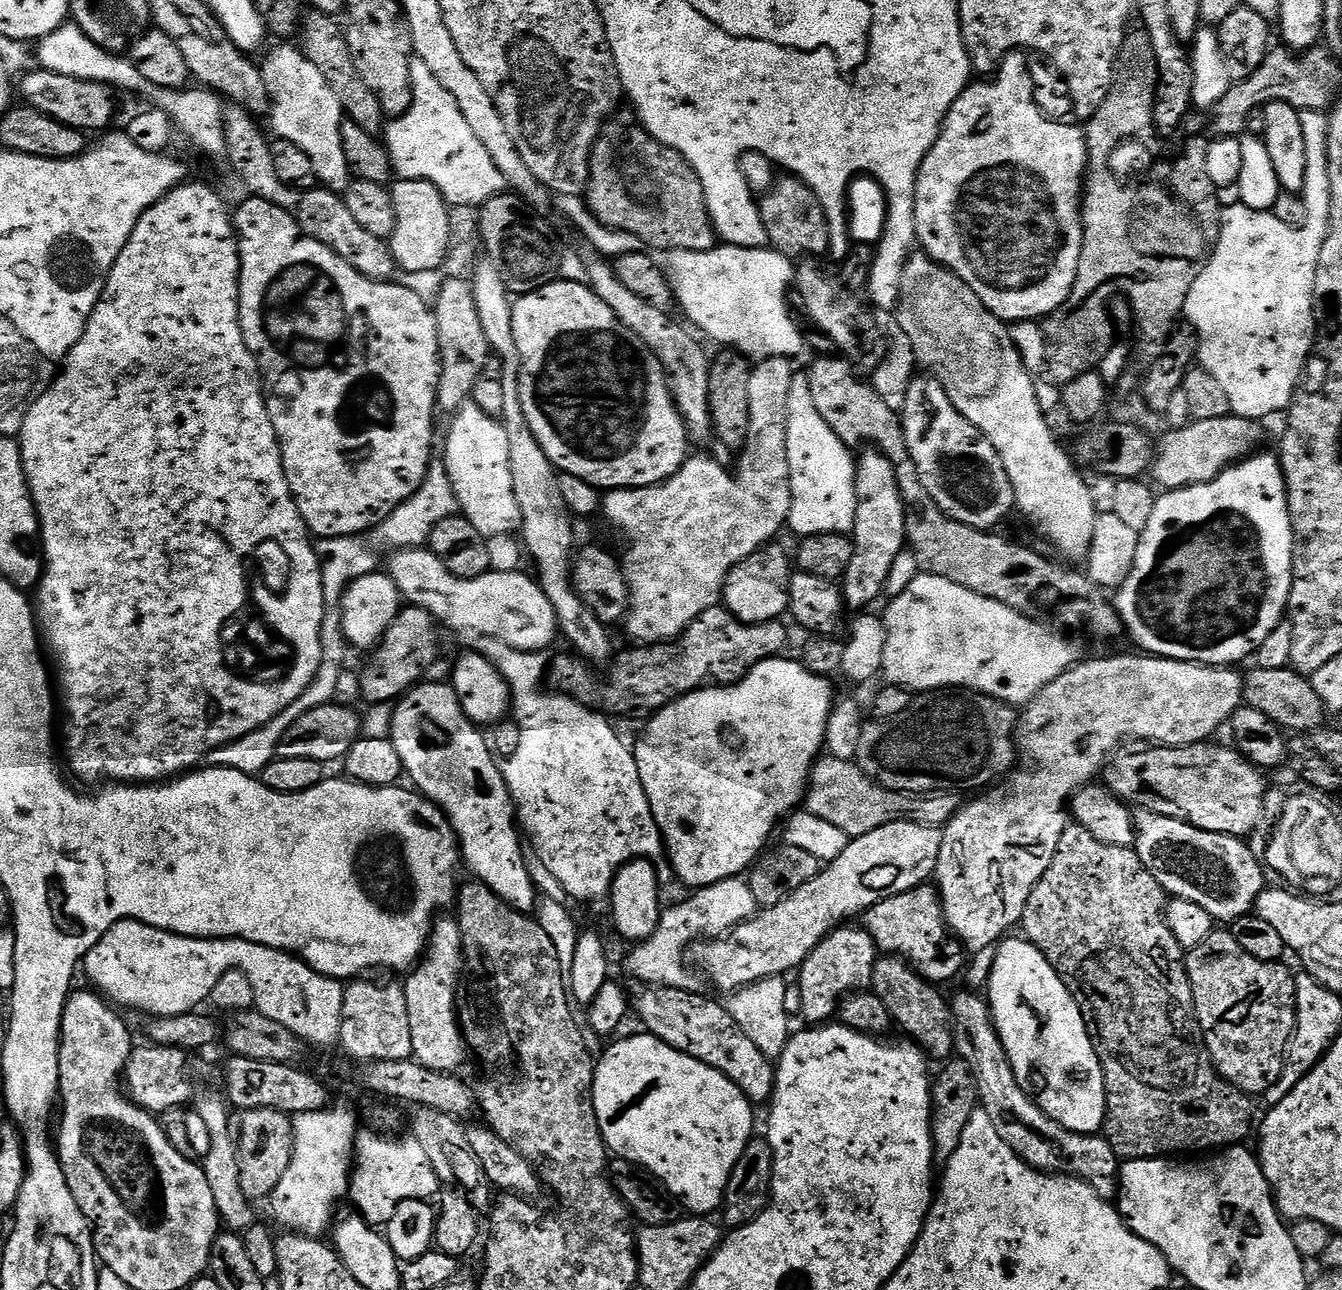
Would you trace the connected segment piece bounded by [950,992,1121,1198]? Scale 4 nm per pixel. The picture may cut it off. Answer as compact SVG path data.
M960 992L951 997L952 1033L956 1039L955 1055L970 1066L976 1079L979 1107L990 1114L990 1122L994 1122L994 1130L1002 1137L1002 1142L1018 1154L1025 1164L1037 1168L1040 1172L1076 1176L1085 1180L1099 1196L1112 1198L1118 1192L1118 1177L1121 1161L1116 1151L1111 1148L1103 1135L1087 1136L1074 1130L1066 1130L1050 1114L1039 1108L1036 1101L1016 1080L1014 1066L1010 1066L1010 1058L1006 1054L1006 1046L1002 1046L1002 1038L996 1029L992 1017L992 1005L983 995L976 992Z

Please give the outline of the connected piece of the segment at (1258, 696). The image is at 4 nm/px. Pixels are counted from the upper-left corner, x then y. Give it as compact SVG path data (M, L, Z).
M1255 666L1249 668L1249 672L1243 673L1243 703L1247 707L1258 710L1258 714L1266 714L1266 718L1270 718L1270 722L1274 722L1279 728L1289 733L1296 732L1292 734L1311 734L1317 728L1325 727L1326 707L1322 698L1315 693L1309 677L1295 672L1291 666L1278 670L1266 670Z

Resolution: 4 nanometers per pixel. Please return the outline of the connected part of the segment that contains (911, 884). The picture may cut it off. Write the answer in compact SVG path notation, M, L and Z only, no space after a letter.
M895 820L894 822L886 822L886 826L878 826L878 830L870 830L870 834L862 834L861 836L853 836L848 841L846 850L842 850L842 854L838 854L838 858L827 861L821 867L820 872L810 878L810 882L806 882L806 886L802 886L798 890L794 890L794 894L790 894L790 898L782 898L782 902L778 902L778 906L770 906L763 909L759 914L750 920L744 921L738 927L732 929L731 932L719 937L709 939L707 942L697 942L690 949L690 960L693 965L700 964L699 971L708 975L708 980L723 994L731 994L741 988L748 988L752 984L758 983L759 980L769 980L772 976L783 977L784 972L795 973L800 965L804 963L804 959L812 953L814 946L818 946L818 942L822 942L834 929L841 927L851 916L859 917L868 911L878 902L882 902L886 898L890 898L894 894L902 894L906 890L914 890L920 884L927 884L935 877L936 867L938 866L938 854L942 854L942 831L935 824L916 824L913 820Z

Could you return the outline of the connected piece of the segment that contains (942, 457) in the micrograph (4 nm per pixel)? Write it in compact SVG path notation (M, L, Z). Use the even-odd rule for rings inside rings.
M913 379L902 413L906 442L918 466L918 474L926 490L930 490L930 498L938 502L938 506L947 516L966 526L985 530L995 529L997 527L995 524L1002 523L1007 518L1008 511L1013 511L1016 502L1012 483L1002 466L1002 458L990 441L956 409L954 402L950 402L947 390L937 380L920 379Z

